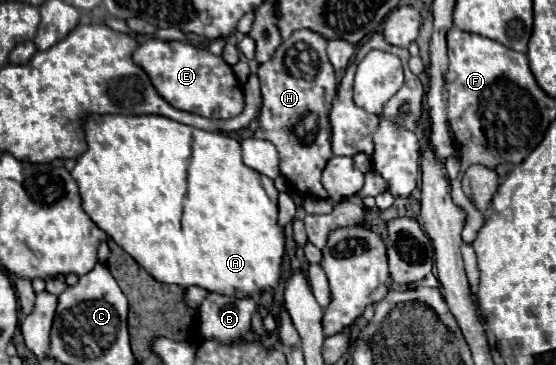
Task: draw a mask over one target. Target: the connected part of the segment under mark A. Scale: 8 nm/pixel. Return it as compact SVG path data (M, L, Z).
M88 114L84 134L88 150L76 160L70 172L78 182L82 208L100 230L140 262L158 282L178 284L182 288L200 286L208 292L238 298L254 298L264 288L278 284L284 254L284 232L276 226L278 190L268 176L242 162L238 140L220 132L192 128L158 114Z

